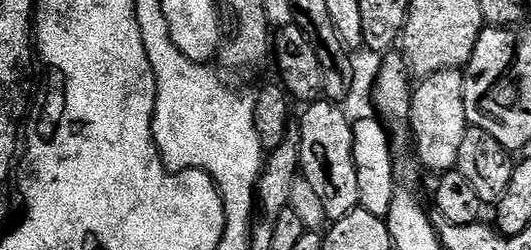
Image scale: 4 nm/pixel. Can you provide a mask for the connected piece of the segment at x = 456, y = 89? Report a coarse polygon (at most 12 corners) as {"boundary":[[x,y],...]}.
{"boundary":[[437,71],[409,101],[417,155],[454,170],[463,133],[465,76]]}

